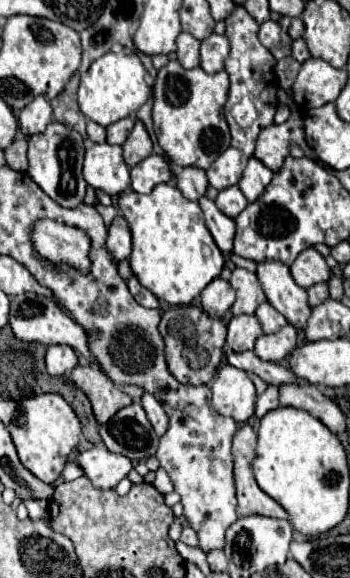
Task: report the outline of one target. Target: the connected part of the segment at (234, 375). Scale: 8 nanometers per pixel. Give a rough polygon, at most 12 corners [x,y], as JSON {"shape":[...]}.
{"shape":[[220,365],[210,389],[220,415],[254,415],[256,389],[246,371]]}

